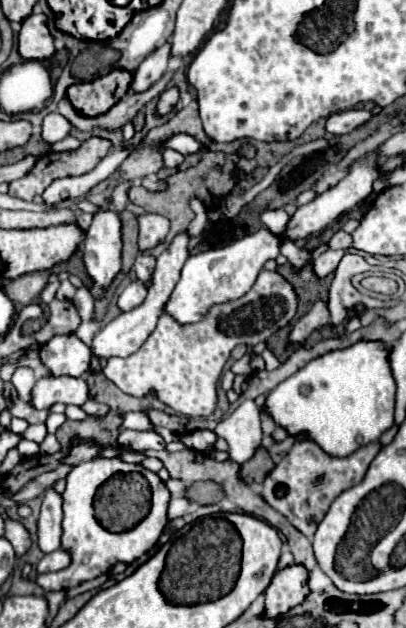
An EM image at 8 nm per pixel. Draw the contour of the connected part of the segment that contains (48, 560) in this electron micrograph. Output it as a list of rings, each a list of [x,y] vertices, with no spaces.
[[[63,548],[51,552],[51,554],[45,554],[41,558],[41,562],[37,564],[37,572],[57,572],[57,570],[63,570],[71,564],[71,554]]]

